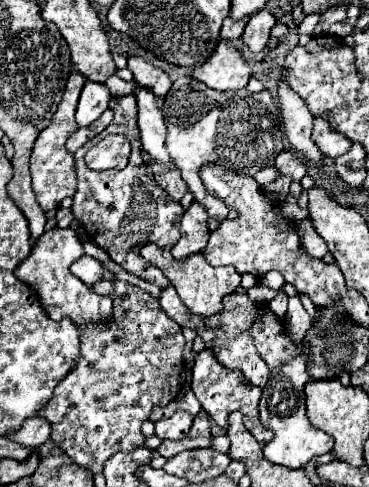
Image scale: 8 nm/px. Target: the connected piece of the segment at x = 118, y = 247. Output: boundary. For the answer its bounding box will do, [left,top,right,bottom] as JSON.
[72,96,184,288]

